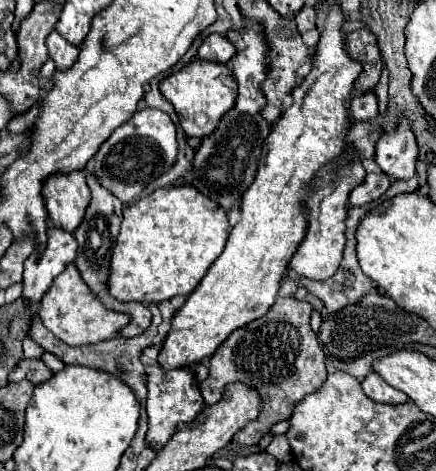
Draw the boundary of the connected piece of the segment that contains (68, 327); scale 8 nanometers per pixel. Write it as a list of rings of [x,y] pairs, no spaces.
[[[75,264],[67,266],[63,274],[55,278],[51,288],[45,292],[41,304],[39,304],[39,318],[43,326],[53,332],[59,340],[67,342],[69,346],[81,346],[81,344],[93,344],[101,342],[105,338],[119,336],[119,330],[129,322],[127,314],[117,314],[107,310],[89,290],[89,286],[79,276]]]

